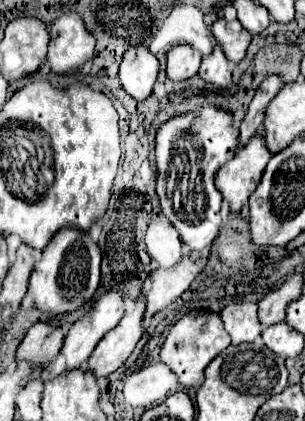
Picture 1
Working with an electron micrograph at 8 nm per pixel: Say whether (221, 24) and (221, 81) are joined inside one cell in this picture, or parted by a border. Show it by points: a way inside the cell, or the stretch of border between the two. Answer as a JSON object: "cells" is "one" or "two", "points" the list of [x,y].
{"cells":"two","points":[[217,44],[221,45],[224,55],[228,58],[228,61],[232,62],[234,65]]}

